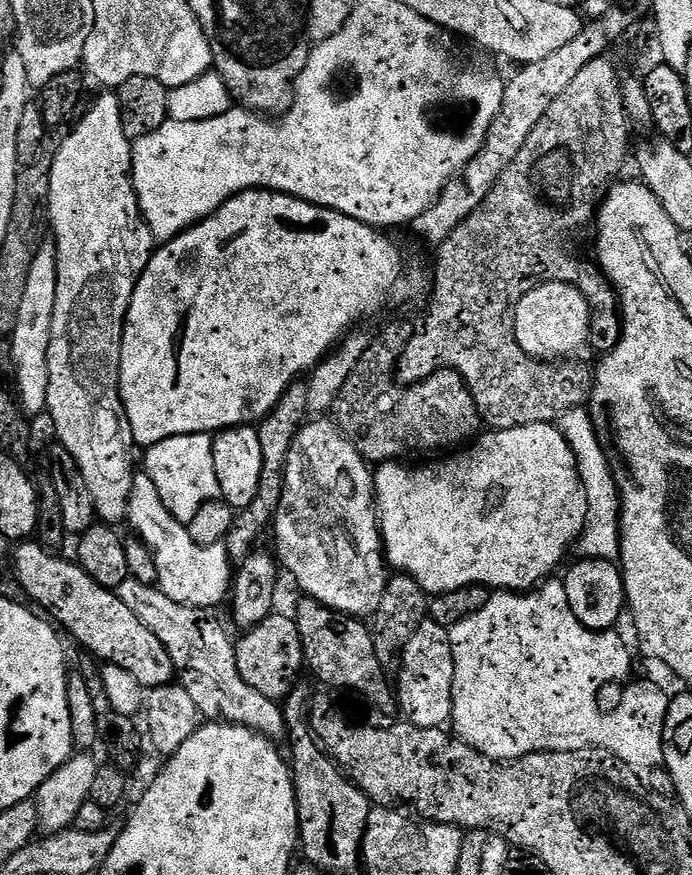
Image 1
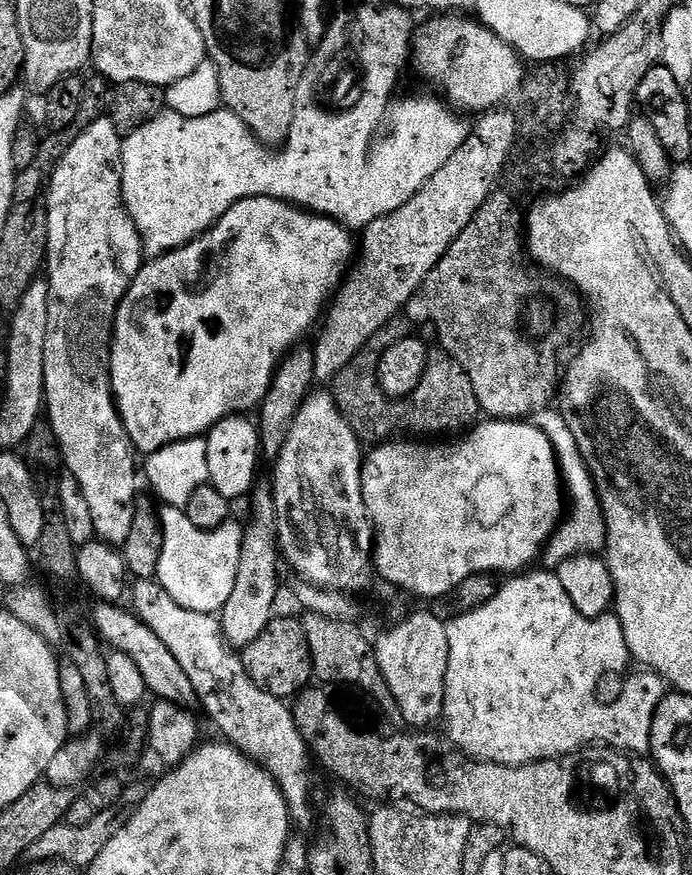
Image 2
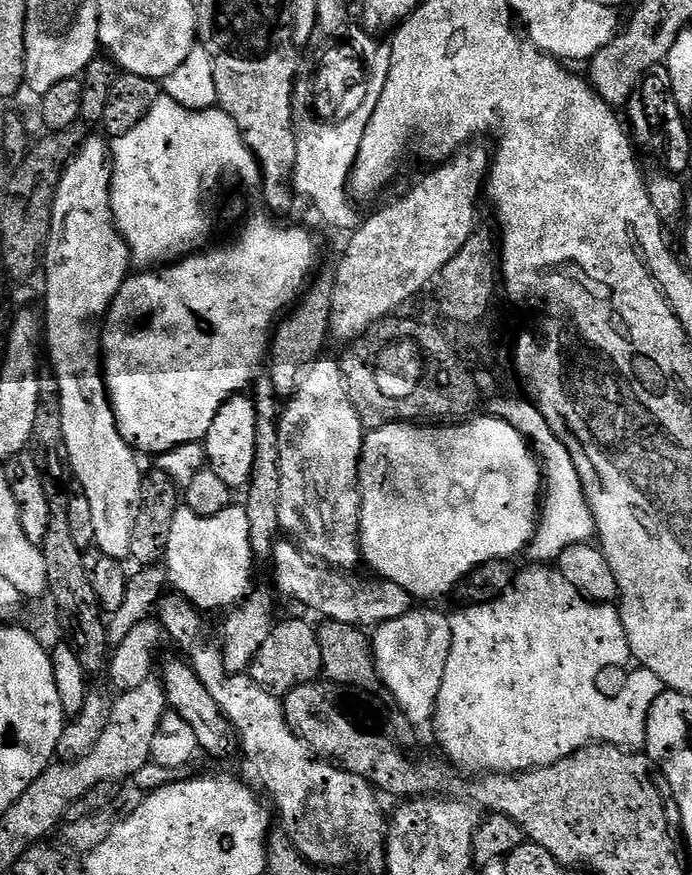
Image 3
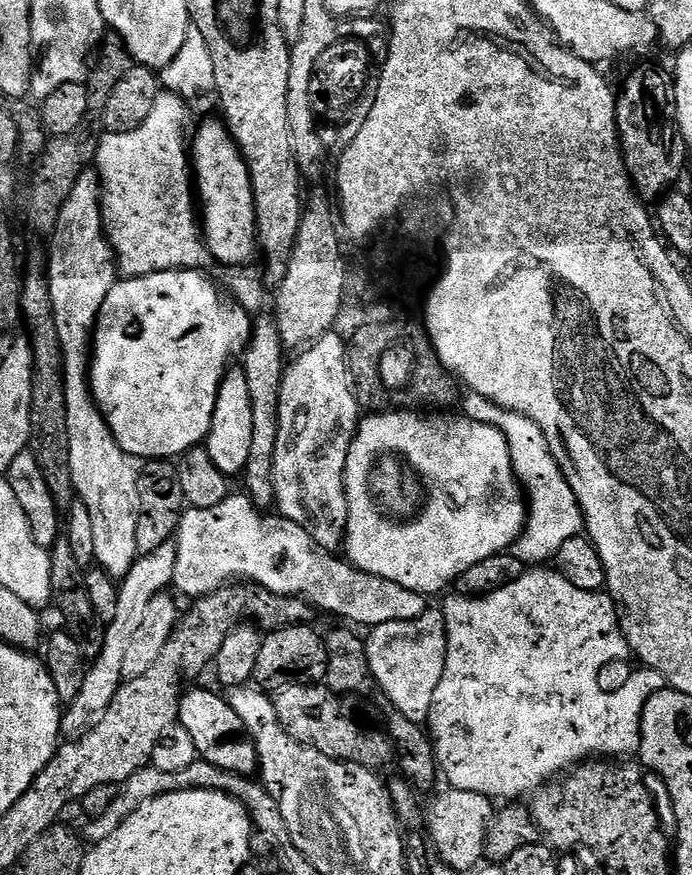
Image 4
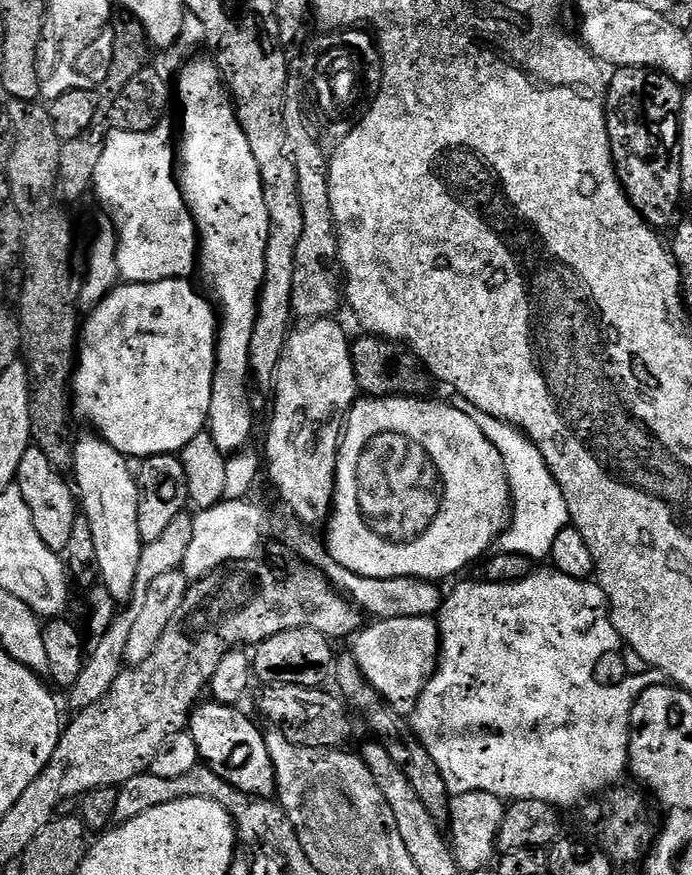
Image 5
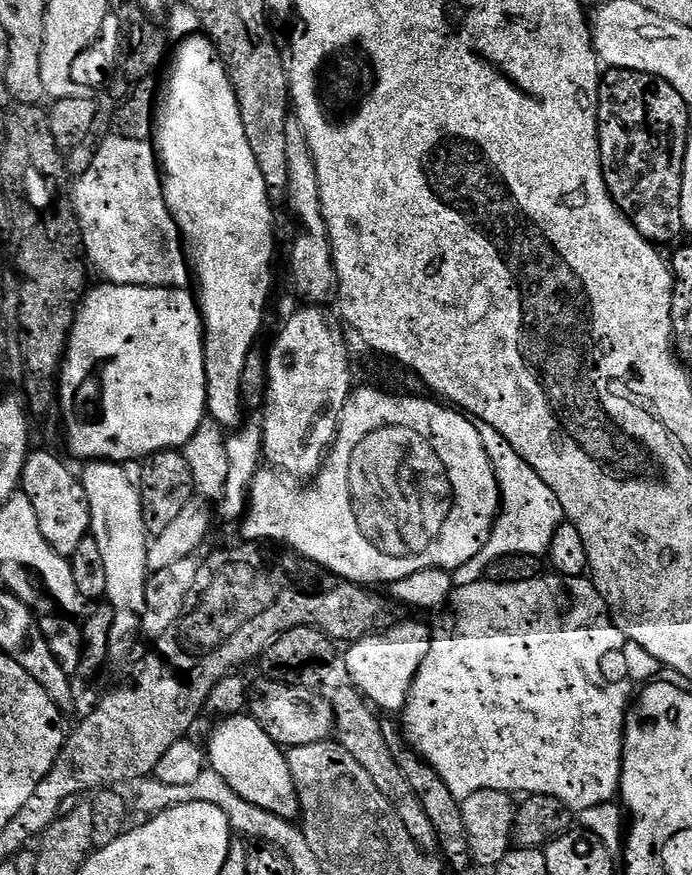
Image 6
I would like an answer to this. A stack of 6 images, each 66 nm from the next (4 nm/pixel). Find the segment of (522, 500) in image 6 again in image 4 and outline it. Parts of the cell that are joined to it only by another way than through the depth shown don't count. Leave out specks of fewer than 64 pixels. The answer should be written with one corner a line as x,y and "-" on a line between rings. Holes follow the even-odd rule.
485,403
483,407
484,412
476,412
474,418
486,426
494,426
494,430
506,438
516,479
520,481
526,497
526,523
515,542
514,555
525,566
543,565
555,558
558,550
562,550
562,542
581,535
584,515
580,512
578,500
574,498
574,490
570,490
570,482
566,482
564,472
546,442
546,434
542,434
542,430
538,430
528,416
497,404

